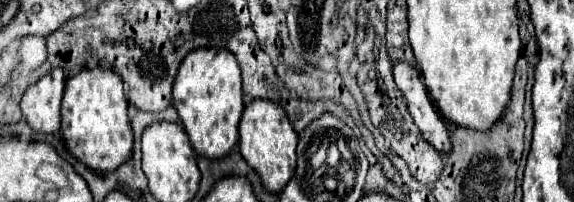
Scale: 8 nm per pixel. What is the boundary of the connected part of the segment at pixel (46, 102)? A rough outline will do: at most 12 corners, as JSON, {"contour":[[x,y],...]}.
{"contour":[[63,68],[31,84],[21,112],[35,132],[61,126]]}

